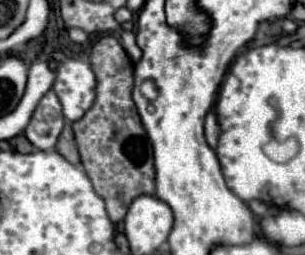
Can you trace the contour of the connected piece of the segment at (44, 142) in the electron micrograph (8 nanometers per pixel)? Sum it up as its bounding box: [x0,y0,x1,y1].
[25,89,65,151]

